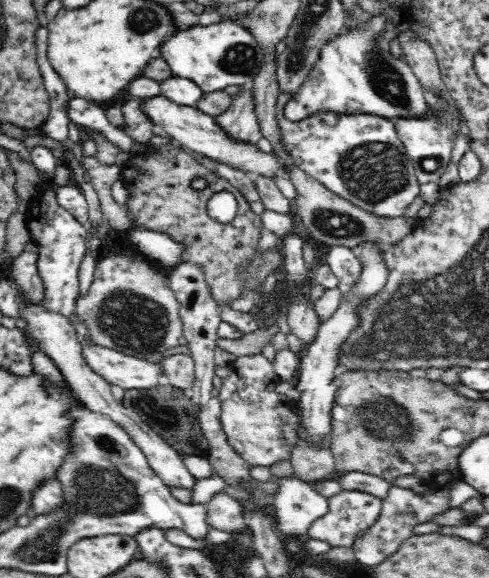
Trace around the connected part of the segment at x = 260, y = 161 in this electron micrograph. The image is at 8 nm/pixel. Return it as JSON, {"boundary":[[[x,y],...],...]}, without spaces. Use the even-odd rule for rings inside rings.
{"boundary":[[[165,95],[137,99],[141,111],[145,113],[145,117],[155,125],[156,129],[170,136],[171,140],[176,141],[179,146],[187,148],[191,152],[227,163],[253,177],[265,175],[272,178],[273,174],[282,171],[284,168],[276,155],[259,153],[256,146],[234,142],[234,139],[229,138],[220,129],[220,126],[216,125],[215,118],[209,117],[195,107],[182,106],[169,100]]]}

